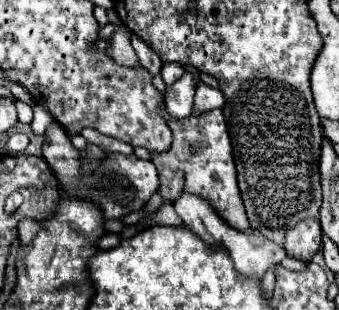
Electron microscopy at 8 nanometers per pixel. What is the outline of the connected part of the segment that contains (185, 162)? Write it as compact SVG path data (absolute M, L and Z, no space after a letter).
M215 108L211 112L205 112L201 116L189 116L183 122L167 122L173 132L173 144L167 152L151 152L151 162L159 170L161 188L159 194L165 198L165 202L177 198L173 192L191 192L201 198L205 198L217 214L227 220L229 226L237 230L247 230L249 220L245 216L243 200L239 196L237 188L237 176L235 176L235 164L233 164L233 148L225 124L225 116L221 108Z

